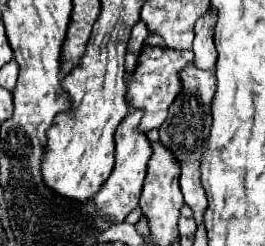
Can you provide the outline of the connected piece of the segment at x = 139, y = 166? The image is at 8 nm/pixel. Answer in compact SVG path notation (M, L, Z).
M129 111L129 115L121 121L121 125L115 131L115 167L111 177L105 181L97 197L93 199L97 213L101 213L101 219L109 219L109 223L123 223L125 217L139 205L139 195L143 189L145 169L147 161L151 157L151 143L145 137L145 133L137 131L141 119L141 111Z

